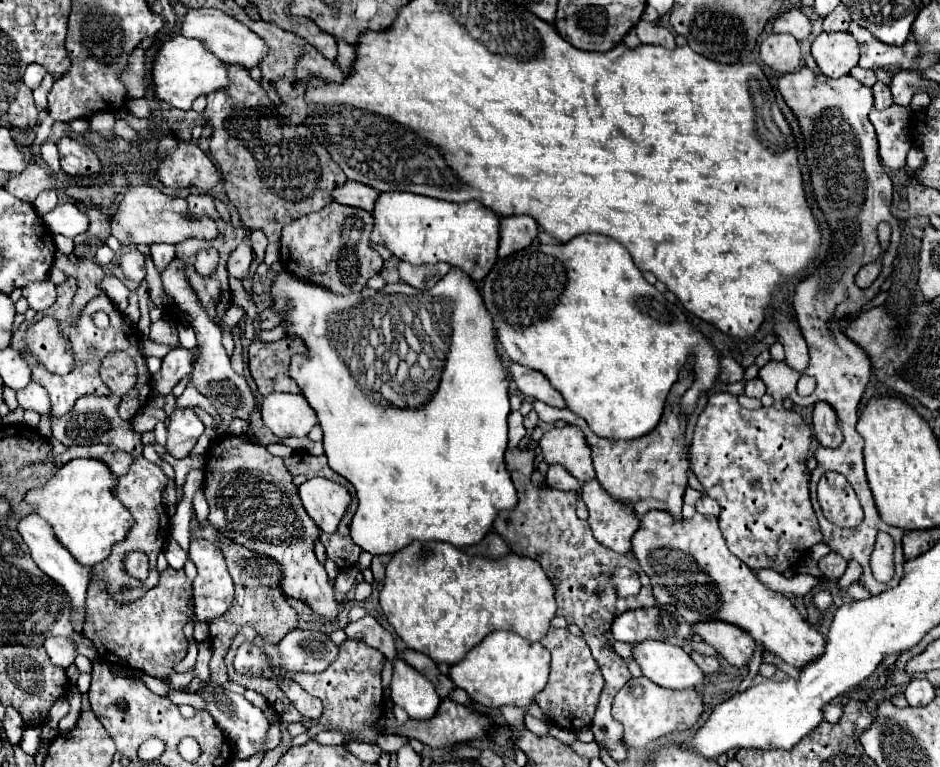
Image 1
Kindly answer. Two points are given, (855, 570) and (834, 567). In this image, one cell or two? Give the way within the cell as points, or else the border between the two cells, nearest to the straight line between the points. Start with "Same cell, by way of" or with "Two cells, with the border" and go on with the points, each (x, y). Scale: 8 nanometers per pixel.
Two cells, with the border (834, 582), (838, 581), (845, 574), (846, 568), (848, 567), (849, 563)

